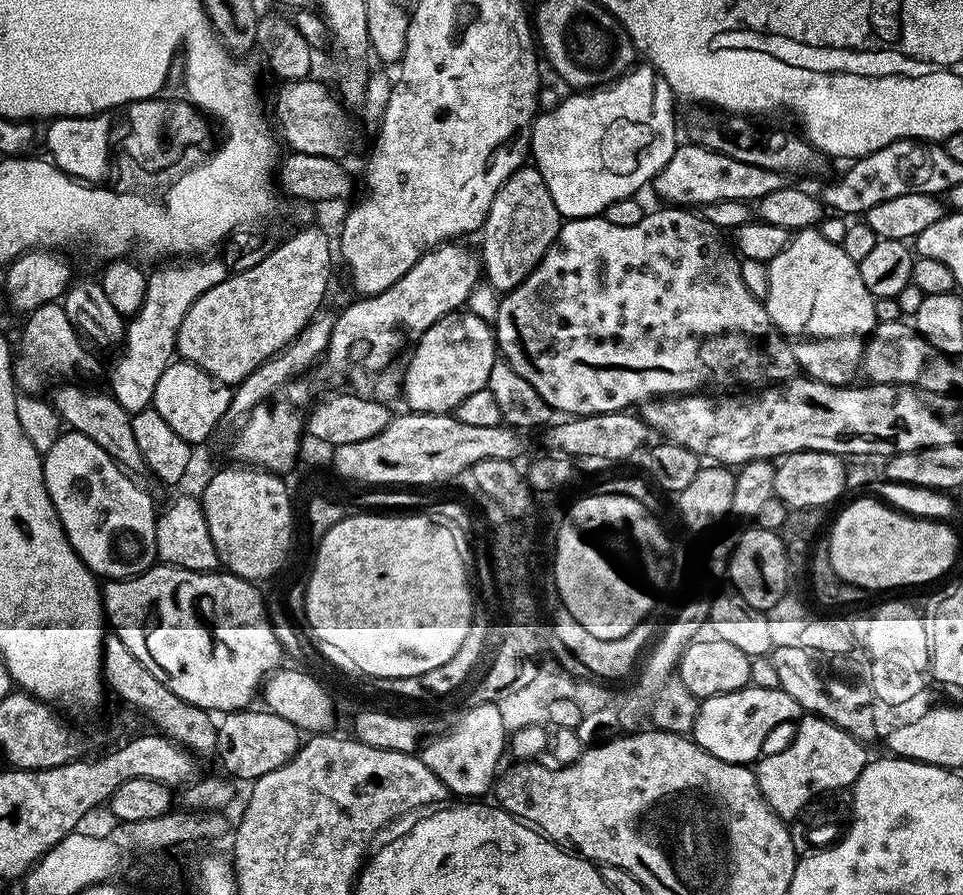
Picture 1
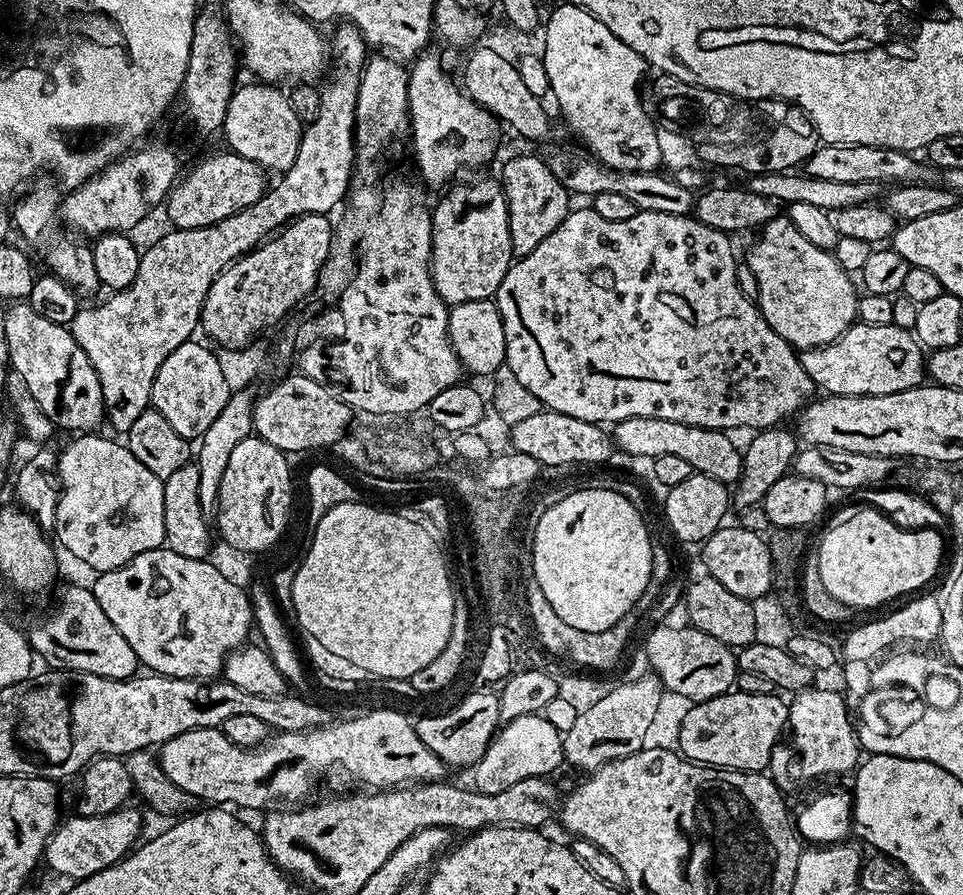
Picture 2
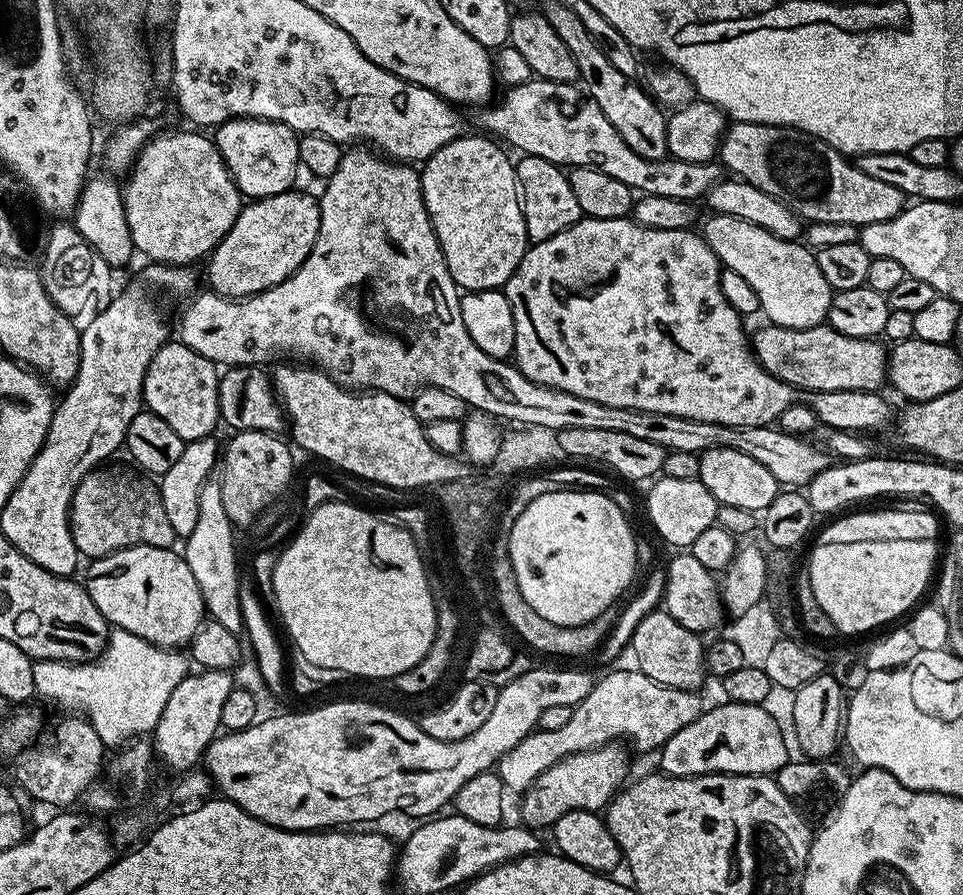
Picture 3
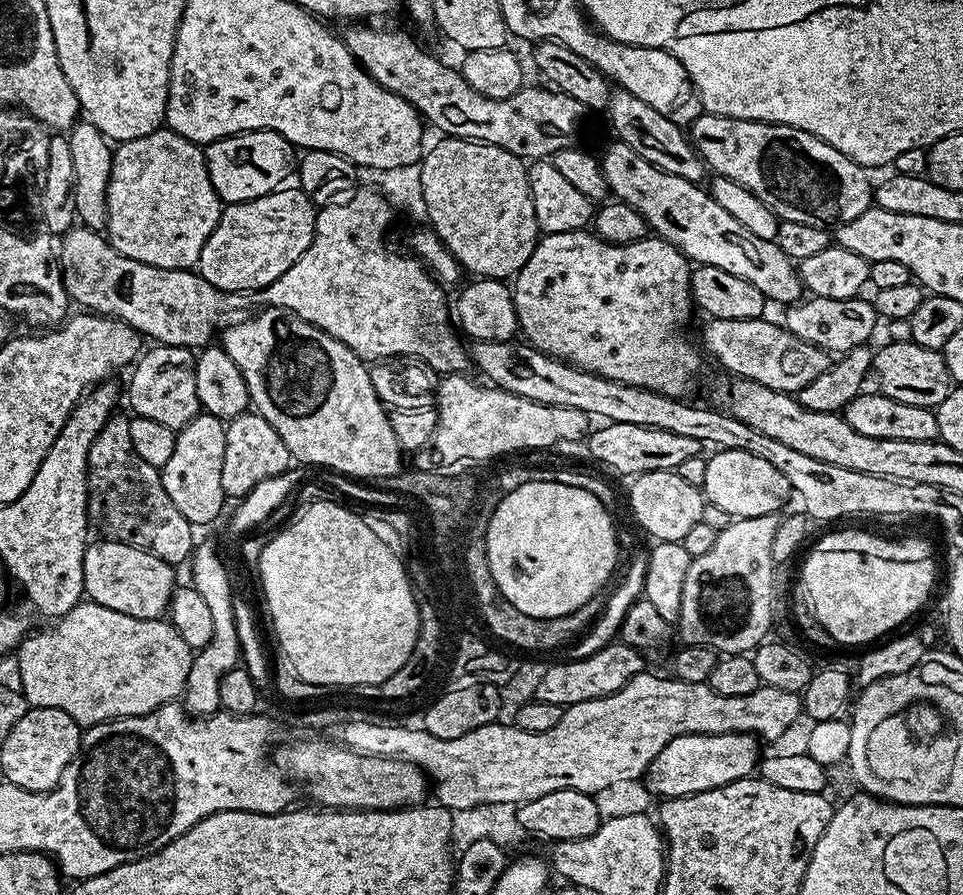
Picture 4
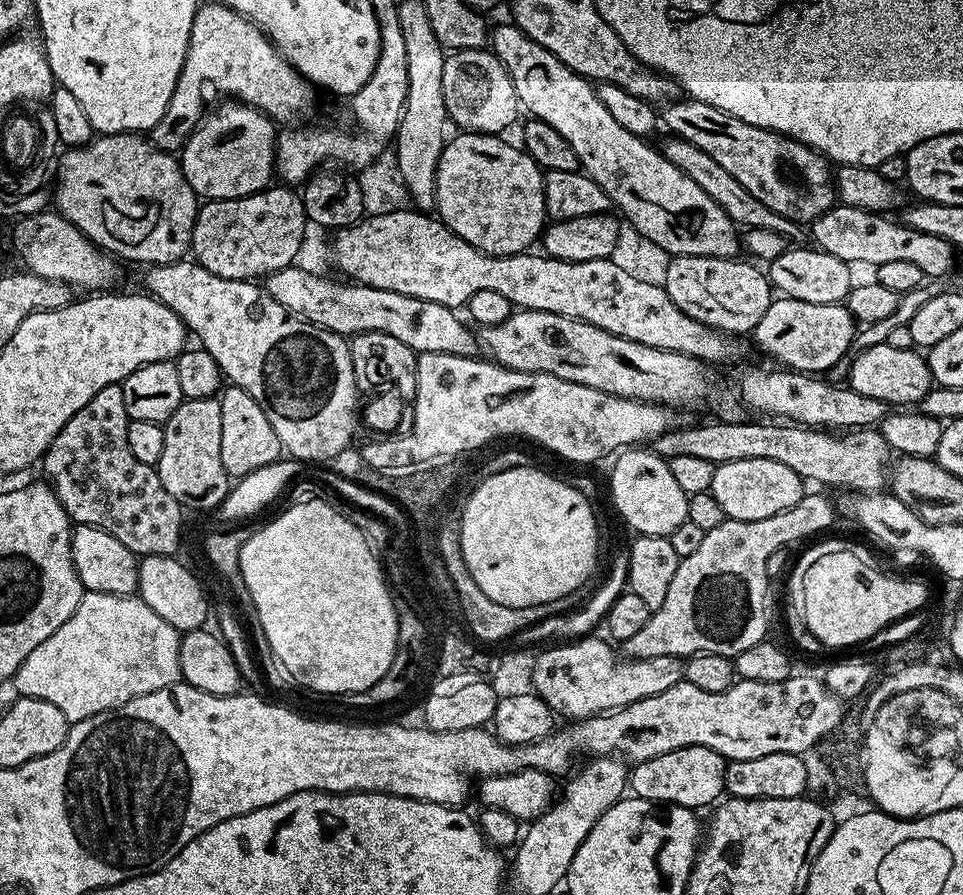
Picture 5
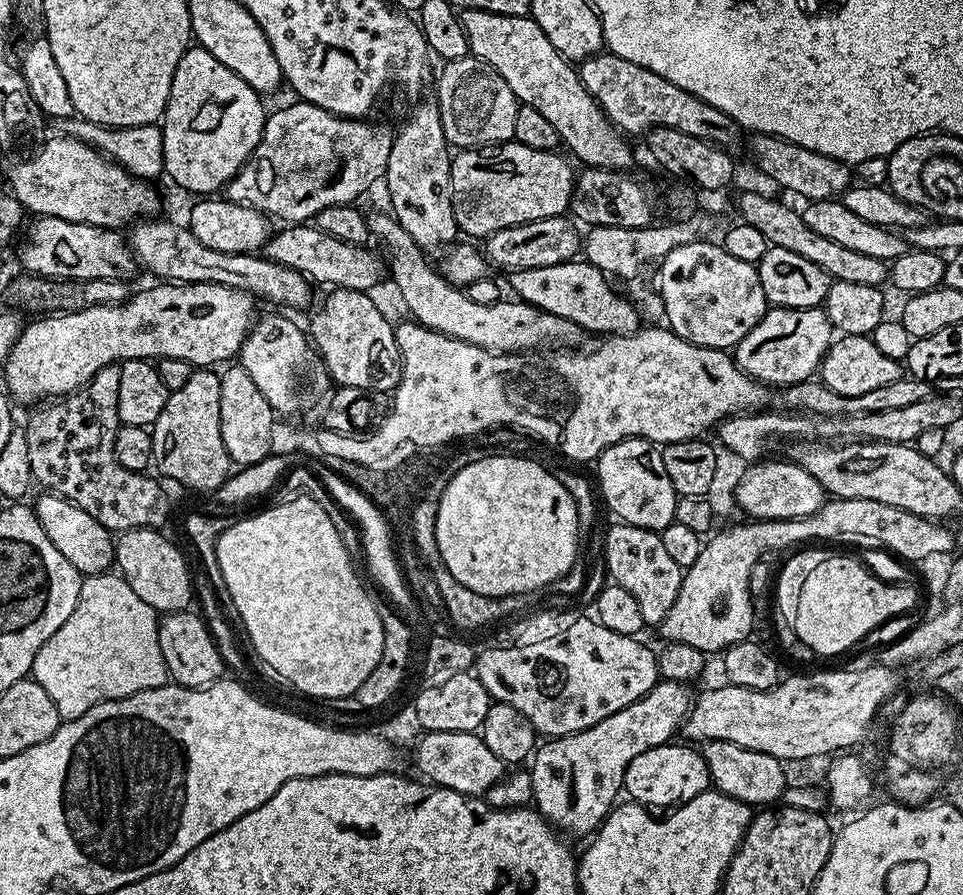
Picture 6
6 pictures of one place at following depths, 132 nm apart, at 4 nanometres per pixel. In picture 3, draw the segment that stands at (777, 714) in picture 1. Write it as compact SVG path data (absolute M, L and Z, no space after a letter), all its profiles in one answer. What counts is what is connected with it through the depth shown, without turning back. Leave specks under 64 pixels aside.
M723 702L717 708L709 707L700 713L700 717L690 726L682 726L678 734L674 734L659 749L661 773L669 776L772 776L790 760L788 744L784 741L784 732L780 724L767 712L764 704L734 704Z

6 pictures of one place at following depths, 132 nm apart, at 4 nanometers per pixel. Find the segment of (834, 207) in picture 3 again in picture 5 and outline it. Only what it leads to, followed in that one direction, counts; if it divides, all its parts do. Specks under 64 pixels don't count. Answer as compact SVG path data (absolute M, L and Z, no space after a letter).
M691 98L669 103L663 109L662 124L665 129L669 128L667 131L671 135L681 136L686 142L698 146L698 150L706 150L706 154L710 154L718 166L724 167L726 174L734 174L758 202L786 218L811 222L837 203L834 172L829 161L819 152L780 132L750 126L750 122Z

